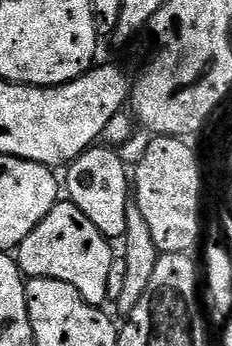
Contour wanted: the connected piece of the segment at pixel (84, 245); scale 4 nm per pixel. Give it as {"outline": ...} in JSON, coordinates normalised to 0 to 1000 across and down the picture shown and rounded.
{"outline":[[[259,578],[237,587],[211,624],[194,624],[194,636],[177,636],[177,647],[142,659],[125,682],[108,682],[108,694],[73,717],[73,754],[121,806],[224,803],[315,821],[315,832],[349,844],[388,884],[440,887],[461,873],[453,818],[470,812],[470,775],[500,743],[478,711],[483,702],[435,671],[418,671],[418,656],[392,645],[384,624],[366,624],[366,613],[349,613],[349,601],[332,601],[302,578]]]}

